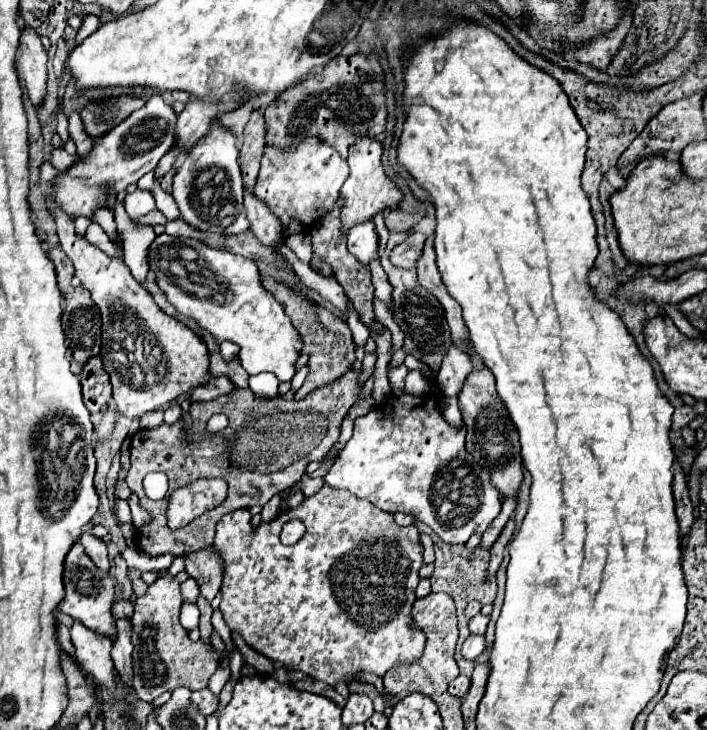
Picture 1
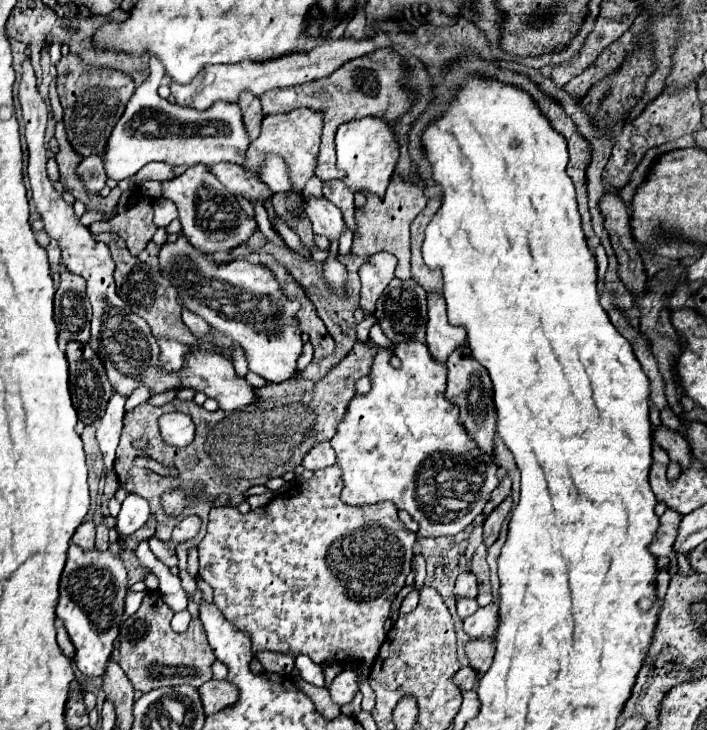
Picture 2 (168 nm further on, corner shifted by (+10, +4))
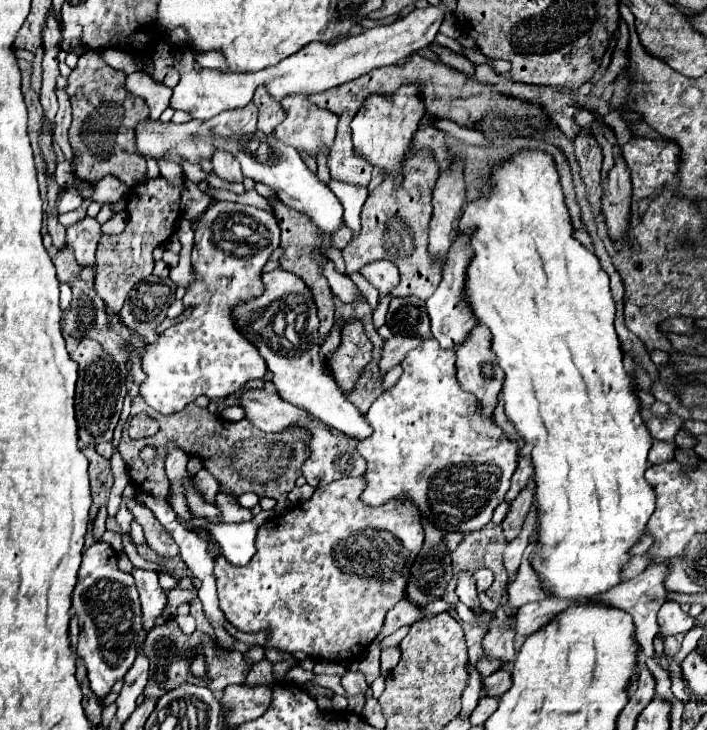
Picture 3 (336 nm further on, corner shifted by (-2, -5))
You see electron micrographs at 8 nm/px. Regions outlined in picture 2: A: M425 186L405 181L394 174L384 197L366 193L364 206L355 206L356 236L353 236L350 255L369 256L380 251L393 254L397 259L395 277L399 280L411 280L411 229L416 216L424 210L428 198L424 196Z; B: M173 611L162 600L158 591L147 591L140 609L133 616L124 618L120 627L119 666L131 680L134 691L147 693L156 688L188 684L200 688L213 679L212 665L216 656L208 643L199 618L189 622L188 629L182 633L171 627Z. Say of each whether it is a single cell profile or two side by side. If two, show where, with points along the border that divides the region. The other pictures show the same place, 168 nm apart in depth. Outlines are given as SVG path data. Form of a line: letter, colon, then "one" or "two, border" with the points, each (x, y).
A: one
B: one

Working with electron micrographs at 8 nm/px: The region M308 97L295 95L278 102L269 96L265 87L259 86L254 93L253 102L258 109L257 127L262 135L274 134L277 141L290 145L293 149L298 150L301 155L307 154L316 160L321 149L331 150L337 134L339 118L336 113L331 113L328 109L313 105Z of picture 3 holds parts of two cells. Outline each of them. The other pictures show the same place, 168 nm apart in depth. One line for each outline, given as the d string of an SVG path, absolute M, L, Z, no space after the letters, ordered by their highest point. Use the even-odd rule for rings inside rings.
M262 86L256 89L253 102L258 109L257 127L259 132L265 136L273 134L276 126L285 119L284 109L280 102L273 100L273 97L269 96L268 91Z
M295 95L280 101L280 105L284 109L285 119L280 125L276 126L273 134L277 141L290 145L293 149L298 150L301 155L307 154L316 160L321 149L331 150L337 134L339 118L336 113L331 113L328 109L313 105L308 97Z

